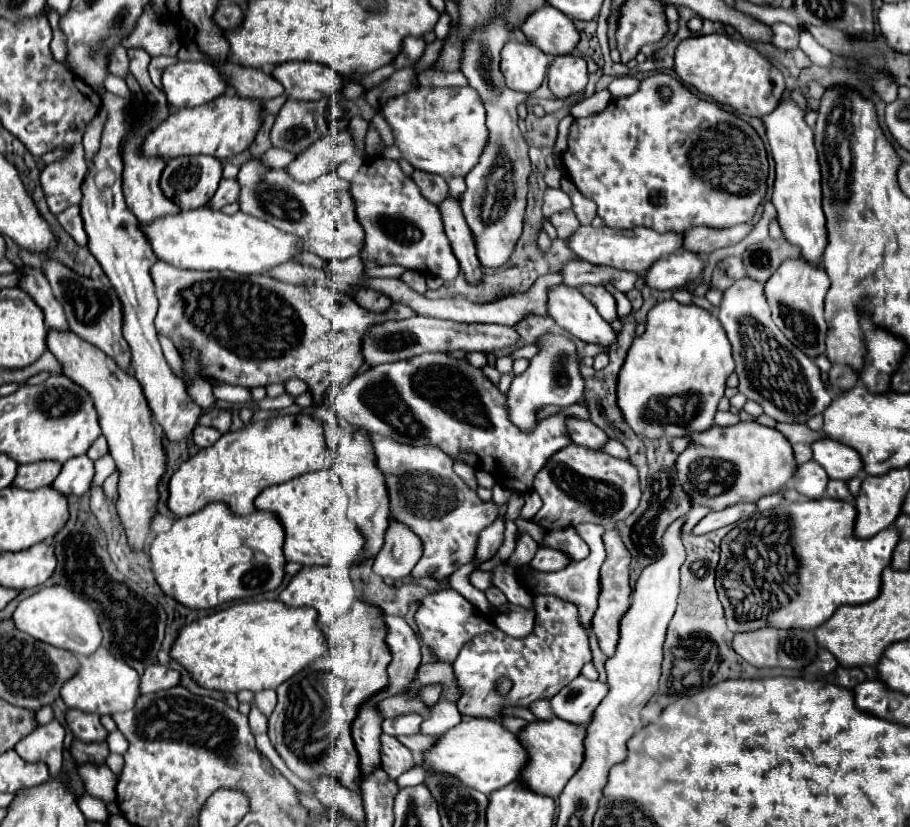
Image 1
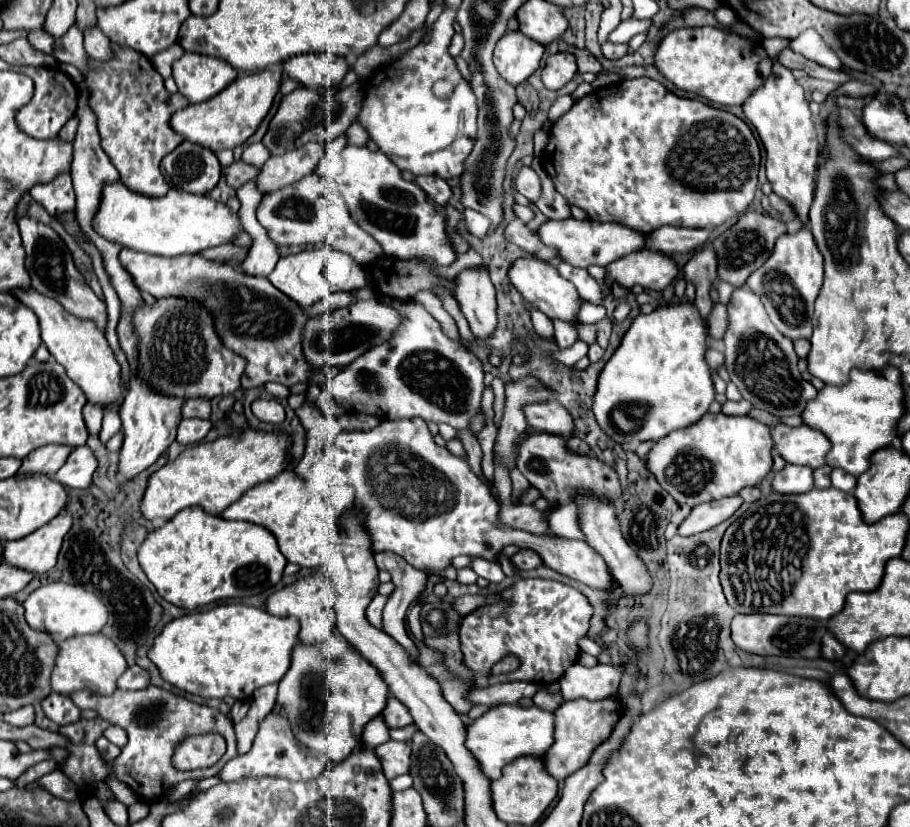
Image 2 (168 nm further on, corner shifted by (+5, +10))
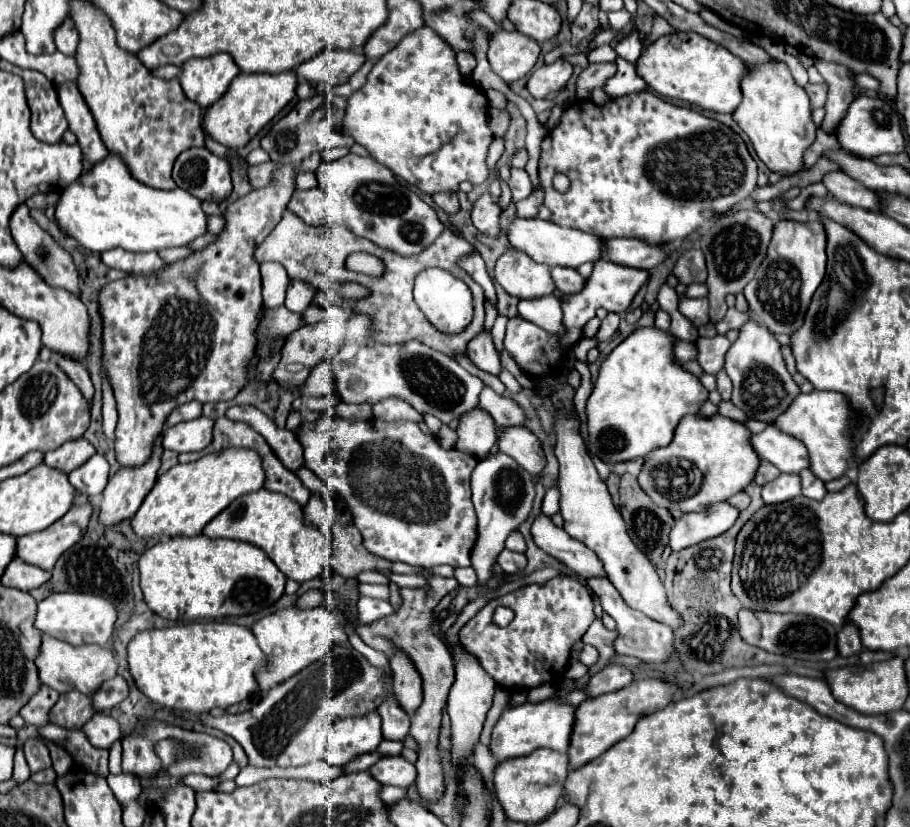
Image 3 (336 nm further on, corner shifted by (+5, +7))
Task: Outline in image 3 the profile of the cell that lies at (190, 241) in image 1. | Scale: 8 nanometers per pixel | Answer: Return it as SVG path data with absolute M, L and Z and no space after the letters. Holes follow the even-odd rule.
M109 152L101 164L95 164L79 180L59 192L55 222L63 234L75 238L91 252L123 248L129 252L151 252L173 246L185 246L205 234L207 220L201 202L189 192L155 190L135 180L121 156Z

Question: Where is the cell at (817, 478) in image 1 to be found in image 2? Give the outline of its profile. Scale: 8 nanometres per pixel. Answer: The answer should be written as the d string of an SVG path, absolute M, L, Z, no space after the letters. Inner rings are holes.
M785 465L773 477L773 489L779 493L805 493L813 487L813 469L805 465Z

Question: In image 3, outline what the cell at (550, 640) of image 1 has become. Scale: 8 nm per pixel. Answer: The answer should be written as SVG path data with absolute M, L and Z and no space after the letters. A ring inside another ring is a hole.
M555 576L545 584L523 586L513 594L491 600L461 628L459 636L501 688L517 692L531 690L551 680L555 684L555 680L565 674L571 646L583 638L593 620L593 600L583 582ZM497 606L507 606L515 612L515 618L507 628L499 628L491 622Z

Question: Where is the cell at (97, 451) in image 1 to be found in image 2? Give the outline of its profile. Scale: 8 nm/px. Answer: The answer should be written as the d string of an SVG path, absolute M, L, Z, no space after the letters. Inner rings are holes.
M87 403L85 409L83 409L83 417L85 417L85 425L89 429L89 435L99 435L101 421L103 421L103 411L97 405Z

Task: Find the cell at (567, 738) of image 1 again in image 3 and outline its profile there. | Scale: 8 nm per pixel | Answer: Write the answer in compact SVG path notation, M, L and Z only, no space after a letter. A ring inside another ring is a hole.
M647 678L647 680L635 680L623 690L603 694L597 698L589 698L587 702L583 702L575 712L575 726L573 726L571 746L569 746L569 766L579 768L587 764L589 760L595 760L597 756L601 756L613 744L623 740L635 728L639 718L665 708L673 700L673 694L677 690L679 686L673 682Z

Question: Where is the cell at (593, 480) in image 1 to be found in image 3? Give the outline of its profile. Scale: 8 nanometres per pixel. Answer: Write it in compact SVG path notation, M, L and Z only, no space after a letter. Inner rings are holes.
M523 426L497 428L497 448L511 456L519 466L537 476L545 468L545 454L539 440Z

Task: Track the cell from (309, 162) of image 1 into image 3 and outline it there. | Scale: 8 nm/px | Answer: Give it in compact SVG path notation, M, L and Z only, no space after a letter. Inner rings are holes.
M281 164L267 188L251 190L247 196L229 204L223 212L223 230L217 234L217 240L203 250L193 252L185 260L167 264L163 272L143 276L129 274L101 288L97 298L103 320L101 360L117 400L119 420L115 428L115 458L119 466L133 468L141 466L137 462L147 462L151 458L153 444L163 430L165 416L177 406L189 400L197 400L201 404L233 400L245 388L247 364L257 348L255 328L263 306L261 274L259 264L253 258L253 250L281 220L283 208L287 208L295 190L295 176L297 170L293 164Z

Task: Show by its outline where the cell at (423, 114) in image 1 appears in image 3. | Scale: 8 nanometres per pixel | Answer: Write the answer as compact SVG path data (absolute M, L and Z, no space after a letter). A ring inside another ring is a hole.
M427 26L405 36L371 68L367 82L347 98L341 132L367 148L369 156L387 166L395 176L429 196L437 192L457 192L461 182L477 186L489 178L485 158L493 142L493 132L489 130L489 100L485 90L461 76L451 46Z

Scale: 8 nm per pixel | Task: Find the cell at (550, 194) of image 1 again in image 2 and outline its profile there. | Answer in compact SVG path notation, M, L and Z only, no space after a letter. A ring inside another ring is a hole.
M531 167L521 169L521 173L515 179L515 185L517 185L517 191L531 201L537 201L541 197L541 179Z

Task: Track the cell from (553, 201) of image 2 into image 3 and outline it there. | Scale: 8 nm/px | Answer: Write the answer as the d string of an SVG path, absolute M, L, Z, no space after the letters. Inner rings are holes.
M539 188L535 194L531 194L527 200L521 200L521 202L515 202L515 208L517 208L517 216L537 216L537 208L543 204L543 190Z

